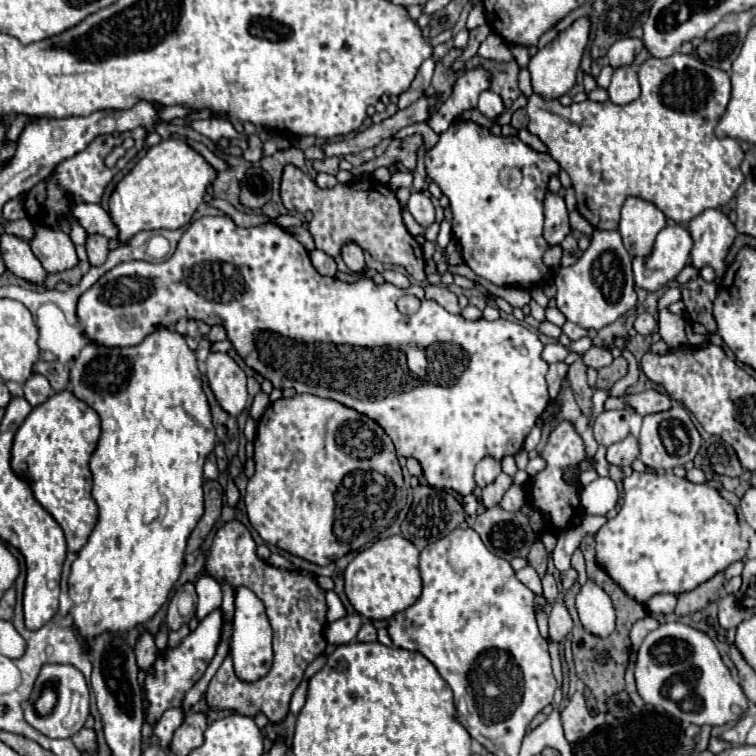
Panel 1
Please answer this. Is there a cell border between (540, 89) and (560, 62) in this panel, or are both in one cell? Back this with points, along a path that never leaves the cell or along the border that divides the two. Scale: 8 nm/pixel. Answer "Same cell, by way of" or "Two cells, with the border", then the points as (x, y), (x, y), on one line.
Same cell, by way of (549, 77)

